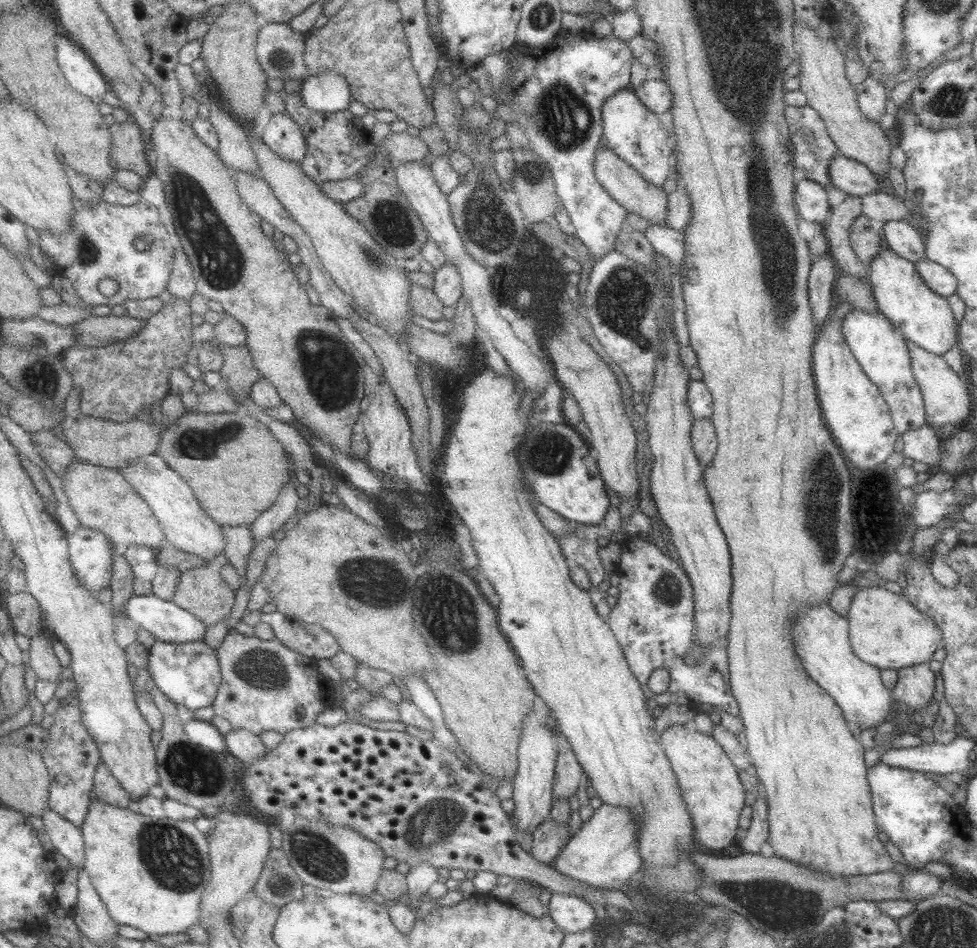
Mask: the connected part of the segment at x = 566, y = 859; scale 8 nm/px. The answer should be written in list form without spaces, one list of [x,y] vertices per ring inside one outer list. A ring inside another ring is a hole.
[[[602,804],[568,838],[550,865],[561,875],[588,884],[589,887],[620,890],[619,886],[632,881],[633,875],[641,868],[642,862],[636,847],[637,827],[636,818],[628,808]]]

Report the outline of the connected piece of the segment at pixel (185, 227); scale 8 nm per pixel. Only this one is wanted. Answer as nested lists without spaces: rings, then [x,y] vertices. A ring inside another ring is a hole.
[[[157,112],[152,114],[152,141],[157,153],[154,174],[166,189],[167,205],[175,214],[177,232],[184,252],[192,262],[198,292],[246,327],[249,332],[247,345],[256,367],[276,386],[282,400],[300,416],[307,433],[329,441],[354,458],[353,432],[363,413],[359,408],[361,400],[366,396],[365,356],[345,338],[330,308],[311,304],[295,264],[289,262],[288,252],[279,250],[272,237],[263,232],[260,214],[246,204],[219,154],[181,119],[158,115]]]

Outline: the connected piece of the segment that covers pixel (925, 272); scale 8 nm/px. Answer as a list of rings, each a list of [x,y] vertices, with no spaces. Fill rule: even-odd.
[[[926,258],[918,260],[914,267],[923,283],[935,295],[945,298],[956,293],[955,278],[945,267]]]

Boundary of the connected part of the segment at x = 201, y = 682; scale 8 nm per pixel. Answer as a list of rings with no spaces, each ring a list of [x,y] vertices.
[[[157,639],[150,650],[148,665],[157,686],[173,703],[185,706],[191,712],[207,708],[216,703],[221,690],[222,680],[221,660],[219,650],[207,645],[204,641],[177,644],[177,642],[163,642]]]

